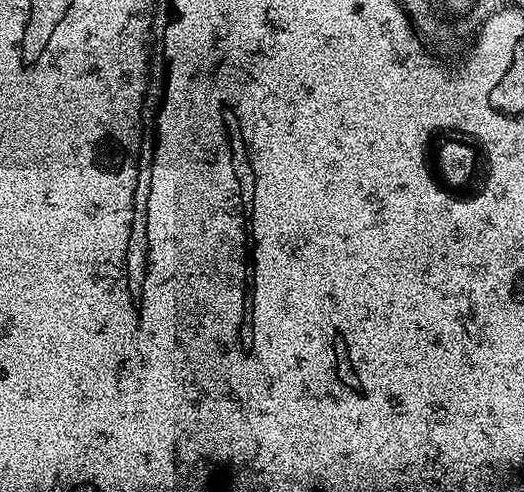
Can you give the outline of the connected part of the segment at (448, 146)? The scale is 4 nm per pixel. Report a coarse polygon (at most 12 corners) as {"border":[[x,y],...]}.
{"border":[[425,134],[425,174],[445,198],[473,202],[499,178],[481,134]]}

